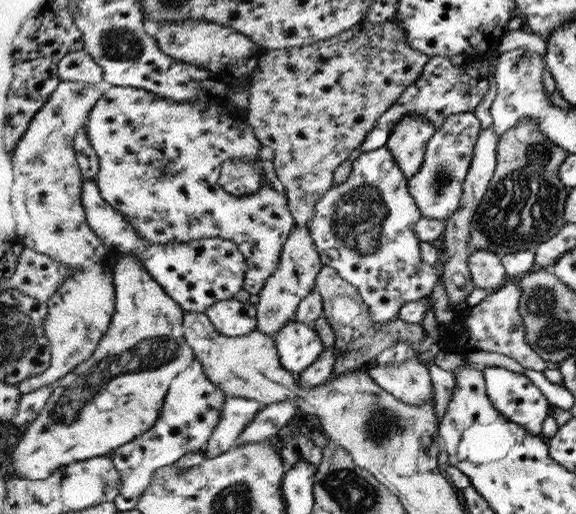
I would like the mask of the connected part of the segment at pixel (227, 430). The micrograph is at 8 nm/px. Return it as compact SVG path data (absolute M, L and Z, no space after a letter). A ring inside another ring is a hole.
M227 396L227 404L222 409L222 423L207 448L208 458L222 456L228 449L236 446L242 431L251 424L264 408L257 400Z

